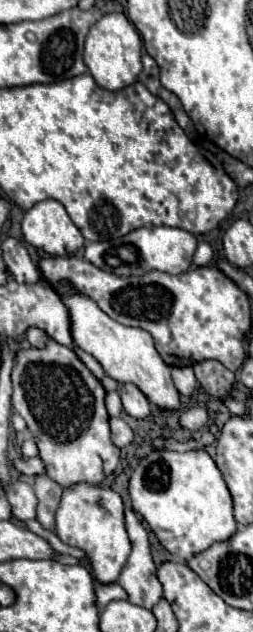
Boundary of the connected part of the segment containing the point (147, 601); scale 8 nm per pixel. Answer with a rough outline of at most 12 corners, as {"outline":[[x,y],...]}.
{"outline":[[132,509],[132,553],[118,579],[128,601],[152,609],[162,599],[150,541]]}

